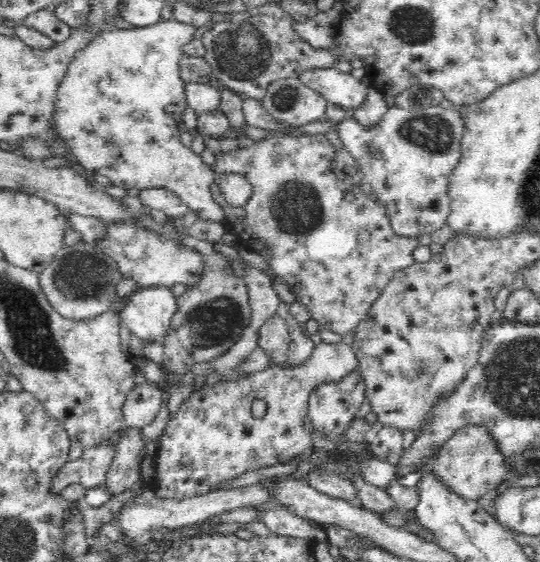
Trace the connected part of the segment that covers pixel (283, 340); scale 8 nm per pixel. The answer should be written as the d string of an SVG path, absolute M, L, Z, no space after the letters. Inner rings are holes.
M277 313L258 329L258 349L268 356L268 363L292 369L298 366L289 359L290 334L287 321Z

